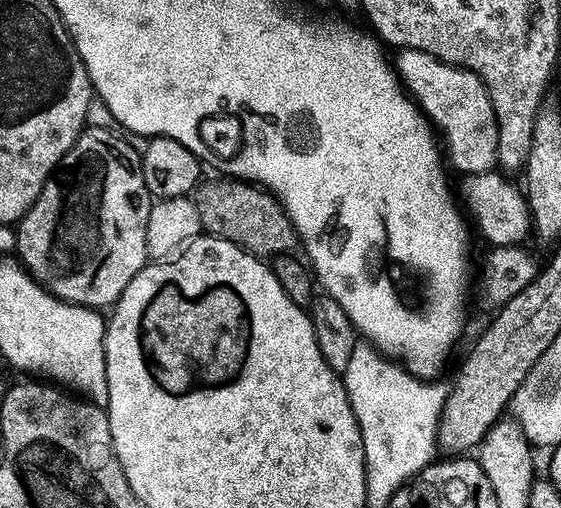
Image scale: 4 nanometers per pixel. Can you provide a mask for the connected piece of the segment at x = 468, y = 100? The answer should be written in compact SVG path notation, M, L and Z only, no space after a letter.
M407 48L401 49L400 54L400 66L398 62L398 73L408 91L413 95L415 101L418 103L421 110L428 116L428 121L432 123L433 127L438 131L439 137L442 139L443 149L446 151L446 158L452 161L452 166L456 170L464 170L469 175L482 174L491 171L493 167L497 165L496 153L498 152L498 128L500 127L496 123L496 117L494 116L494 108L490 104L490 96L488 95L488 89L482 84L482 80L478 80L478 76L474 76L474 72L464 70L460 66L450 66L446 62L439 62L434 56L430 56L426 52L418 52L417 50L409 50Z

